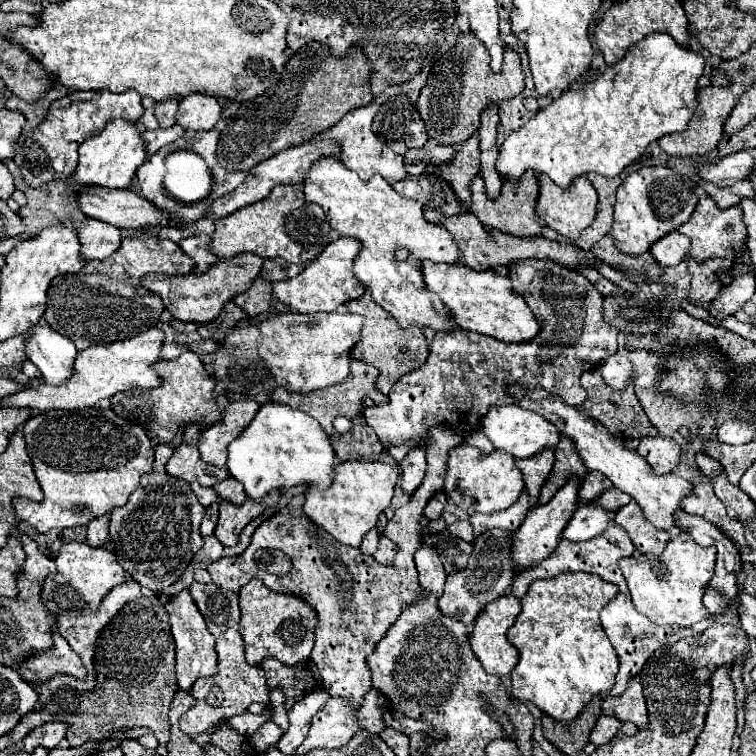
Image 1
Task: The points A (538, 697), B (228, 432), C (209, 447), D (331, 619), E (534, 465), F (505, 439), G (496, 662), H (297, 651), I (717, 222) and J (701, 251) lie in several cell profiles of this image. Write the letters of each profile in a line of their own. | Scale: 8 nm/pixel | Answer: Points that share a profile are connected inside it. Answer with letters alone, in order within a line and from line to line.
A
B C
D
E
F
G
H
I J

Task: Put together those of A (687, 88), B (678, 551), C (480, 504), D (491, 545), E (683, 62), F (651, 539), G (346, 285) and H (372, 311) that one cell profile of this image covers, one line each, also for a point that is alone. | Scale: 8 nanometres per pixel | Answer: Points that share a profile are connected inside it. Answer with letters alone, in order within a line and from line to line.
A E
B
C
D
F
G
H

